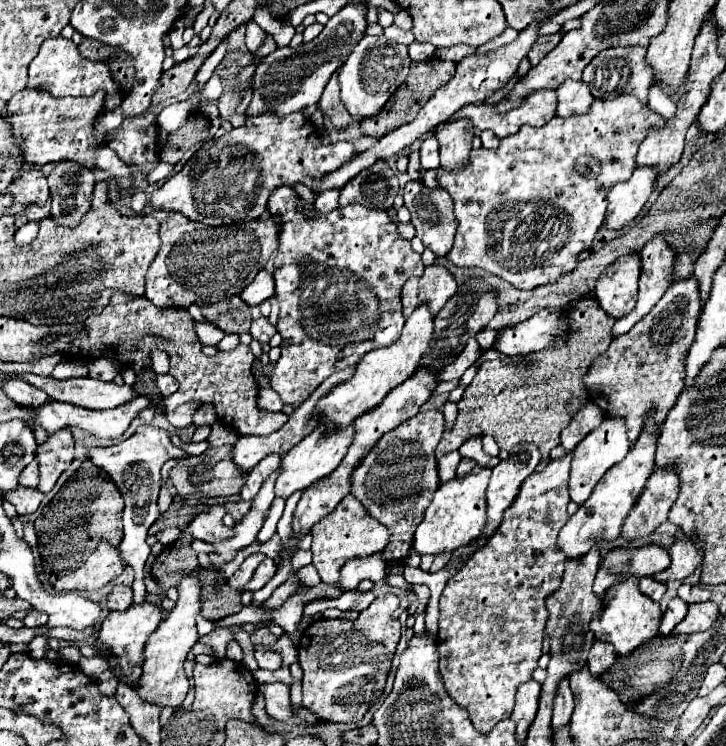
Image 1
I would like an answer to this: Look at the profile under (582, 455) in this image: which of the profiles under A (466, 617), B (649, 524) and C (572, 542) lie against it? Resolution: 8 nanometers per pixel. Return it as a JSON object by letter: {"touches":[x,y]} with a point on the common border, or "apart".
{"A":{"touches":[569,477]},"B":"apart","C":{"touches":[602,477]}}

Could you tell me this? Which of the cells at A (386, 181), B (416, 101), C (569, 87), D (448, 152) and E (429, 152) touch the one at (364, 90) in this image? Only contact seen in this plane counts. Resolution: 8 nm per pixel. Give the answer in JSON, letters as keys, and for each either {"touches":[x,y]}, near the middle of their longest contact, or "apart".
{"A":"apart","B":{"touches":[391,95]},"C":"apart","D":"apart","E":"apart"}

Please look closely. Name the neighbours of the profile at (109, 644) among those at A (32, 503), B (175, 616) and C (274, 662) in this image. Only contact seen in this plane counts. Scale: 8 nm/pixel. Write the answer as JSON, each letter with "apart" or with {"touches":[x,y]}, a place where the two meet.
{"A":"apart","B":{"touches":[144,650]},"C":"apart"}

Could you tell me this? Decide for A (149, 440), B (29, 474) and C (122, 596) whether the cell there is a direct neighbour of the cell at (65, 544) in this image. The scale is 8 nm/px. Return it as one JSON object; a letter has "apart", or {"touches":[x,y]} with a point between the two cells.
{"A":{"touches":[108,476]},"B":"apart","C":"apart"}

